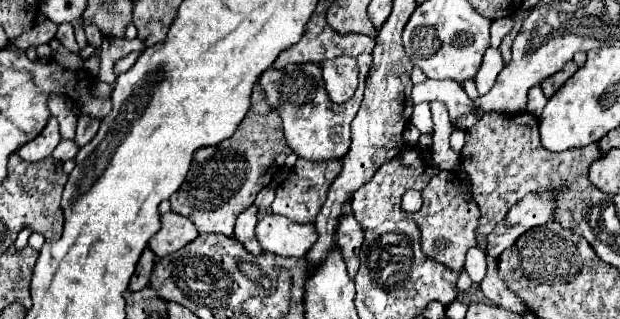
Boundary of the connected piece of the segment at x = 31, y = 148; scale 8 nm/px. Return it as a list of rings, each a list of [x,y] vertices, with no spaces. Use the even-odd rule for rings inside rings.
[[[51,116],[51,120],[47,120],[47,126],[43,128],[43,132],[39,136],[35,136],[35,140],[29,140],[27,144],[23,144],[17,150],[17,154],[27,162],[39,162],[43,158],[49,158],[59,142],[61,142],[59,124],[57,124],[57,118]]]

